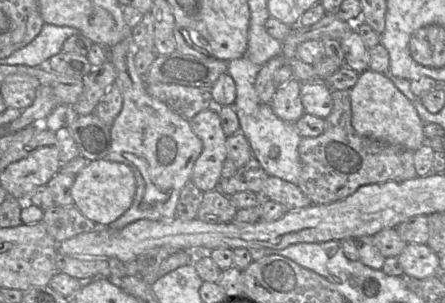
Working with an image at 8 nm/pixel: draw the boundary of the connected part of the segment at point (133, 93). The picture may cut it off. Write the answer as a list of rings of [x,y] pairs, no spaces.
[[[127,37],[110,50],[110,61],[117,70],[114,81],[122,94],[122,109],[110,127],[110,149],[105,159],[129,166],[135,176],[136,193],[130,208],[107,227],[122,229],[138,220],[171,221],[176,217],[176,206],[185,184],[191,180],[195,161],[203,150],[203,143],[192,131],[190,120],[186,120],[166,104],[152,97],[146,90],[146,81],[141,77],[134,64],[132,38]]]

